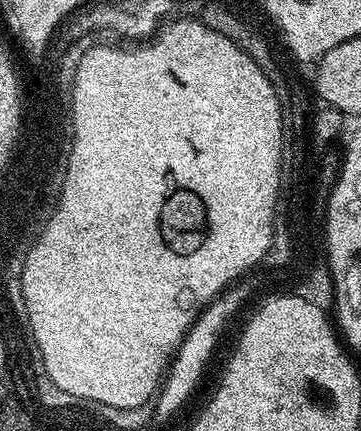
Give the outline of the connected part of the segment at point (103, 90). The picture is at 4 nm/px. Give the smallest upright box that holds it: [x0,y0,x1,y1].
[27,18,285,406]

